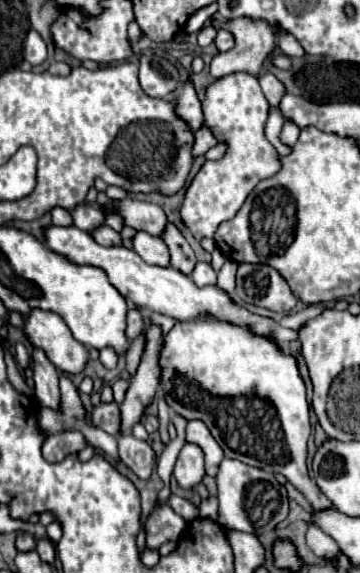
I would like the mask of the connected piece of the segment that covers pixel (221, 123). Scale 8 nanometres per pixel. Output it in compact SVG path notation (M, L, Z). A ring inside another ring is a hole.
M228 74L212 82L206 88L202 110L204 126L216 136L216 140L220 140L228 148L220 160L204 162L204 166L186 190L182 204L182 220L196 240L202 240L206 236L214 238L216 228L238 214L254 186L260 180L274 176L282 168L278 150L268 142L264 134L270 104L254 76Z

